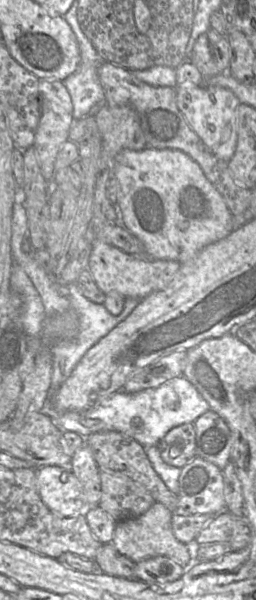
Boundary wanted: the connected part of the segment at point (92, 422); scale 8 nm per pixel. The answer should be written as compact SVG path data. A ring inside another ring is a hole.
M181 375L158 387L137 393L128 394L118 391L98 406L86 411L54 413L54 410L47 406L44 412L49 414L62 431L75 432L84 438L96 432L117 431L148 447L157 446L169 430L185 423L193 424L199 416L209 410L208 402L185 376Z

